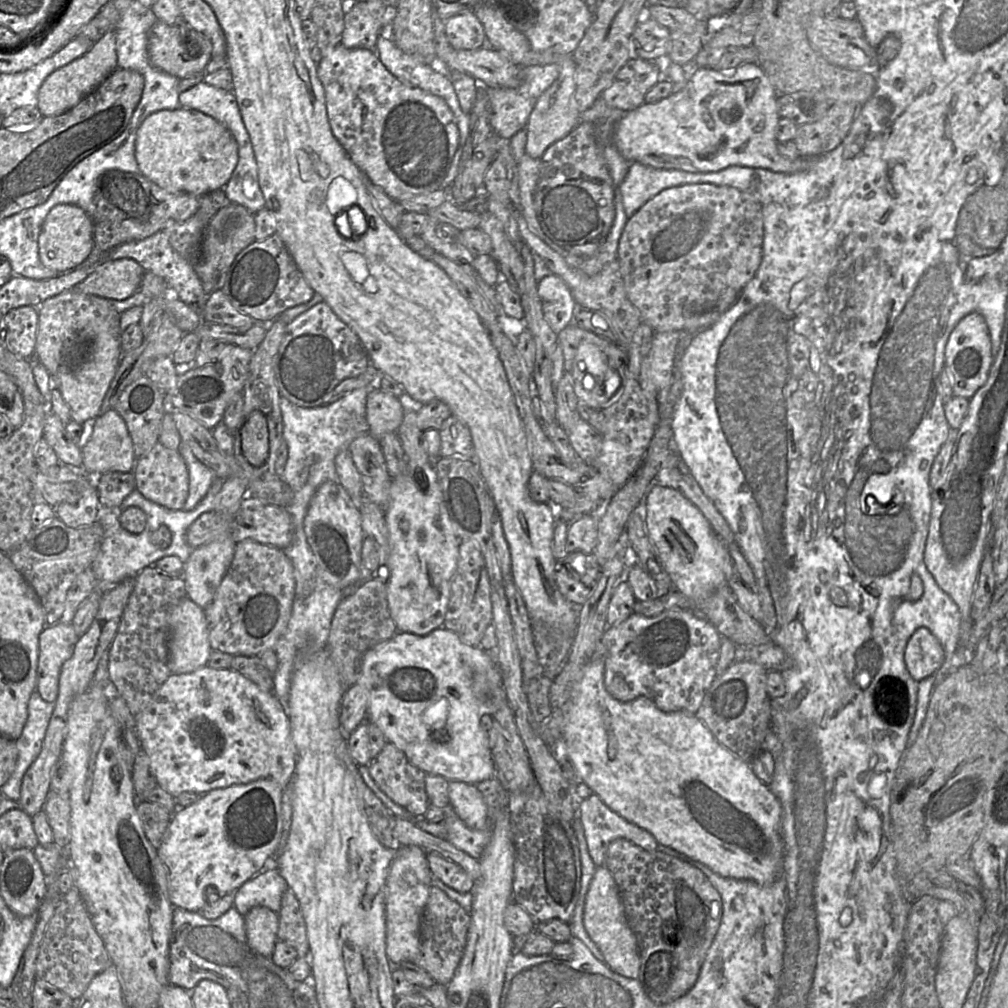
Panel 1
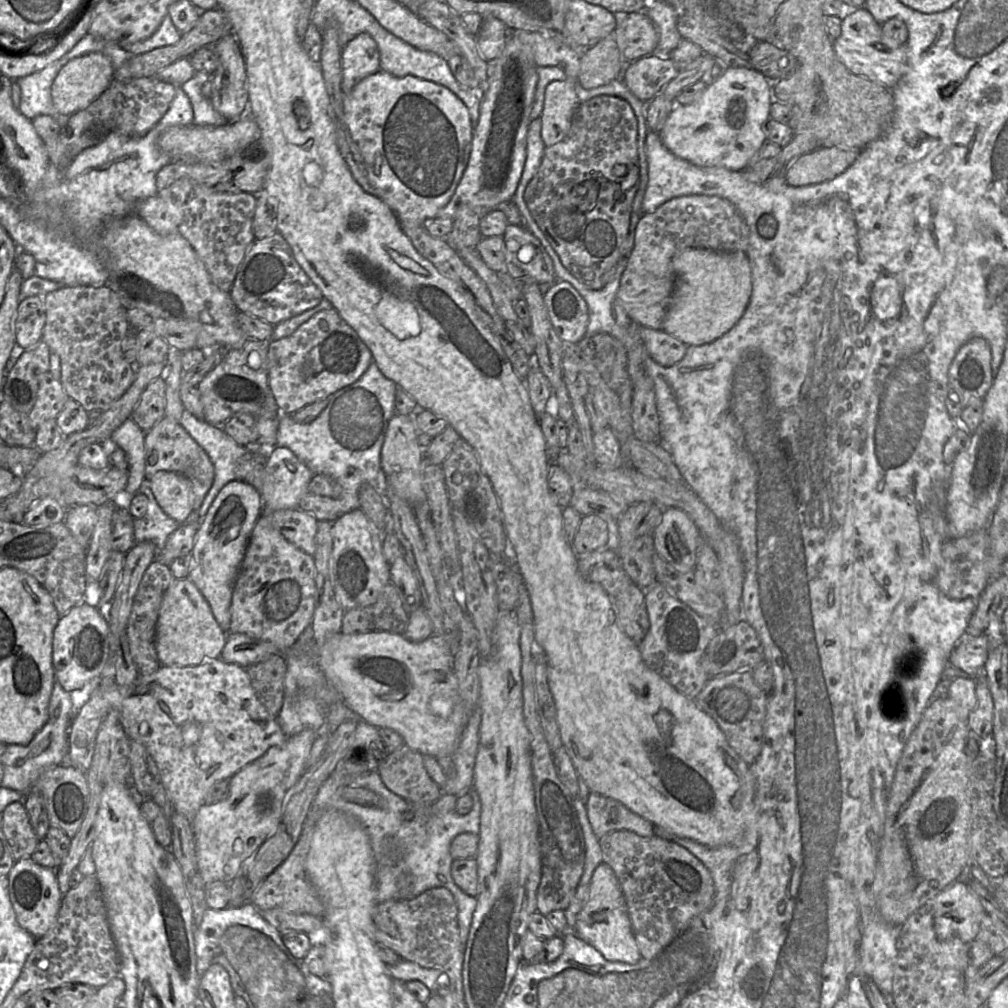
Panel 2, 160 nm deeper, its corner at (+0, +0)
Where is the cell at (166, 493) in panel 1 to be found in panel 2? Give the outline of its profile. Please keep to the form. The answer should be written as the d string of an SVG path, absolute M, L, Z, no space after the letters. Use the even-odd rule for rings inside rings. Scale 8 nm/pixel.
M164 416L145 433L145 479L150 480L158 471L177 472L186 476L193 490L193 511L198 511L210 490L215 476L214 465L205 450L190 436L180 422Z

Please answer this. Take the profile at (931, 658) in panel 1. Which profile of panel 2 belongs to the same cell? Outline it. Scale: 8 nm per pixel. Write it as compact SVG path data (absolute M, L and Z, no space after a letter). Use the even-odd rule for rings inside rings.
M985 634L964 635L953 649L949 666L958 667L968 675L978 679L983 674L988 657L988 638Z

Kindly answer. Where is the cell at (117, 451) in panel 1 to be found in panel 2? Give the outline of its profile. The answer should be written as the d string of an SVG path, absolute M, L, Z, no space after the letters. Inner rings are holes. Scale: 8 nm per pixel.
M128 418L111 435L108 445L117 445L128 456L128 482L125 492L129 496L135 495L145 479L145 433Z

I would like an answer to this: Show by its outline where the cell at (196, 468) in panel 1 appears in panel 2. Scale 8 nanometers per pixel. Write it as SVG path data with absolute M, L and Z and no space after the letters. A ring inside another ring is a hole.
M186 409L183 411L180 423L190 436L205 450L214 465L215 476L213 484L198 510L200 517L203 518L206 516L220 490L228 482L237 479L237 468L241 460L250 452L260 454L267 458L271 453L272 448L270 446L262 446L260 444L239 445L225 433L221 426L215 426L204 420L200 420Z

